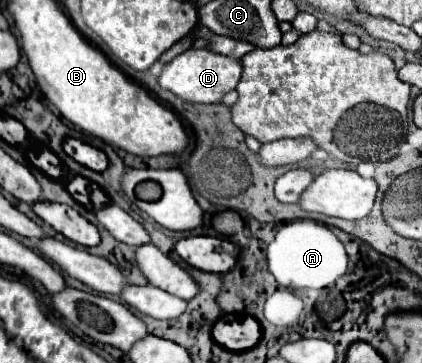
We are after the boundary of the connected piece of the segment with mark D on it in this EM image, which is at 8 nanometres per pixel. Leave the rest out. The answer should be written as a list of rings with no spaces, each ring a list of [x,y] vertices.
[[[188,49],[164,65],[158,77],[158,85],[188,103],[220,103],[222,95],[232,91],[240,81],[240,71],[242,67],[238,59],[218,55],[208,49]]]

